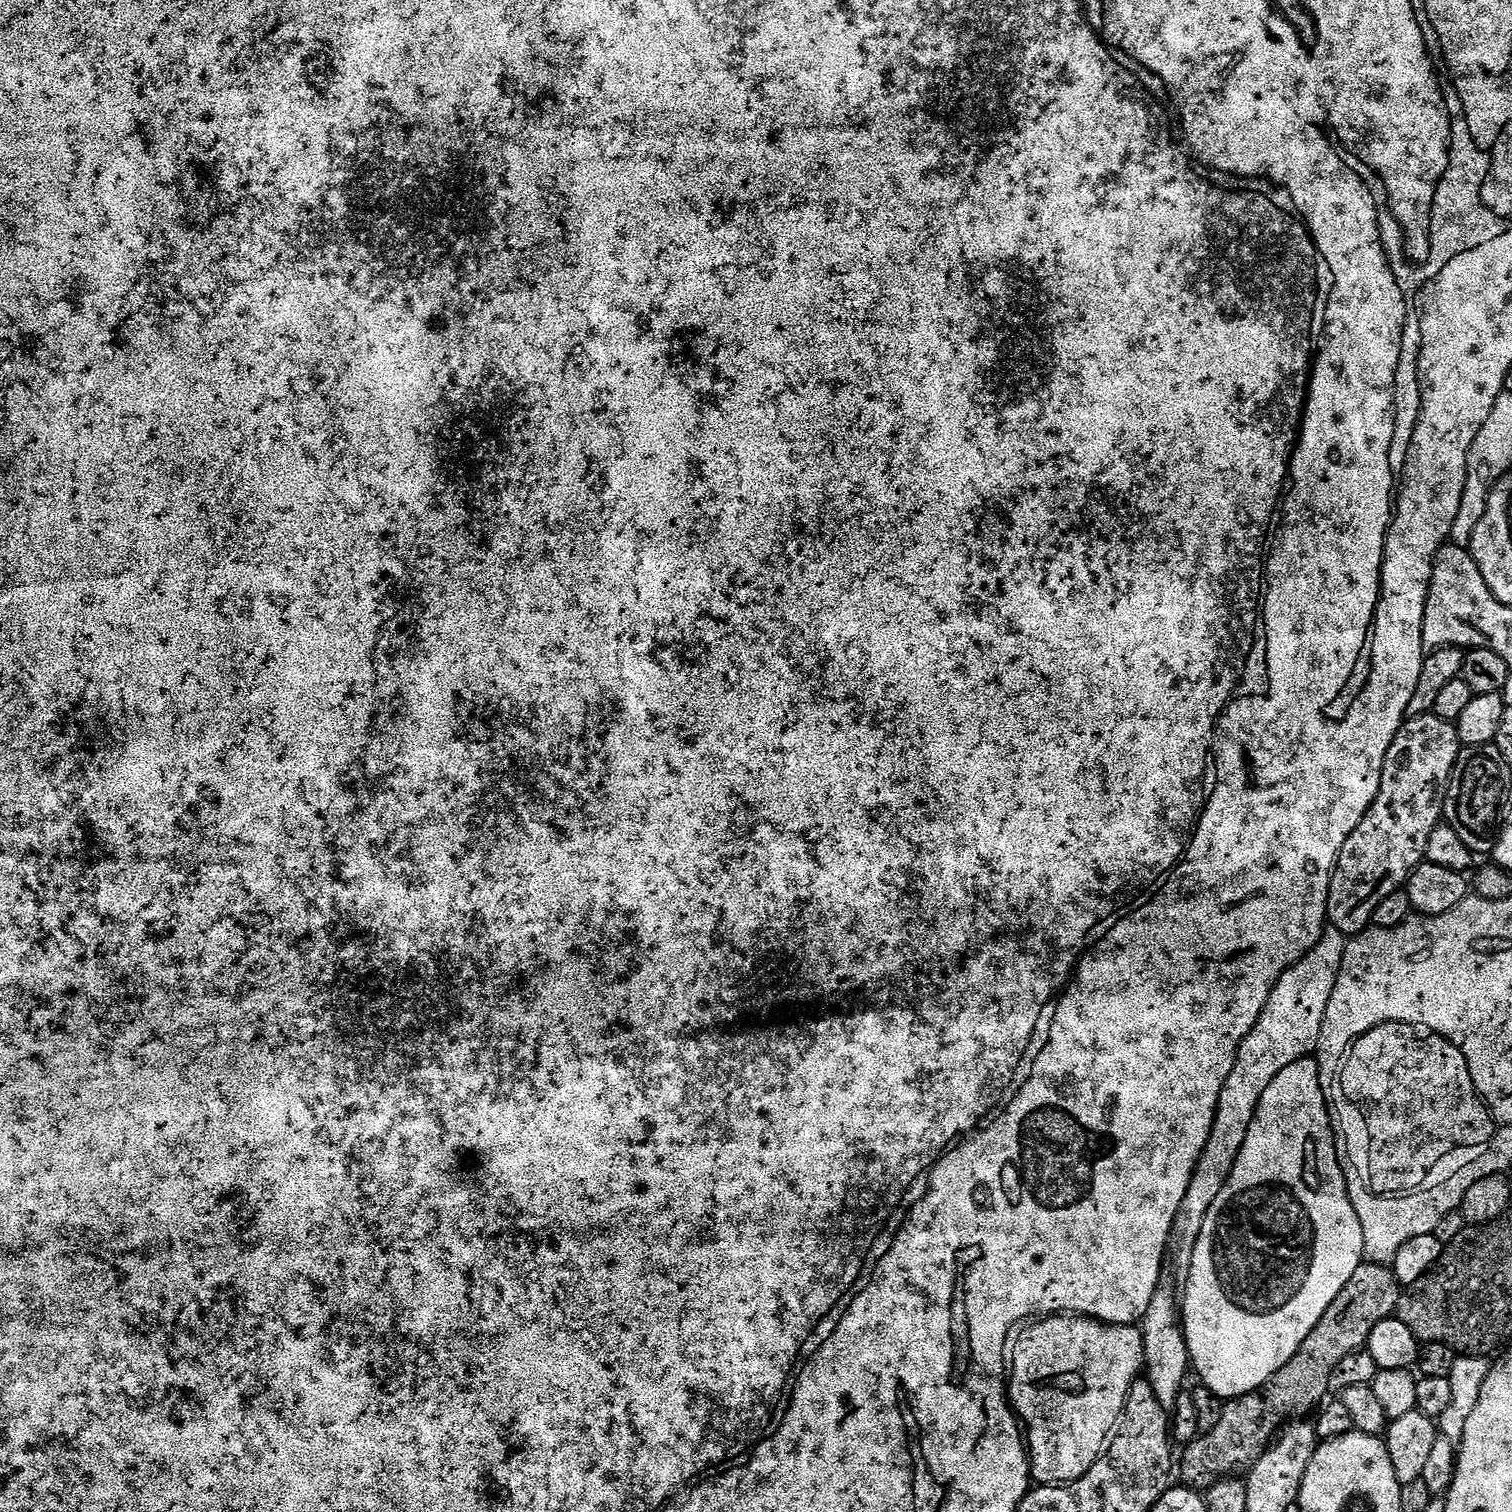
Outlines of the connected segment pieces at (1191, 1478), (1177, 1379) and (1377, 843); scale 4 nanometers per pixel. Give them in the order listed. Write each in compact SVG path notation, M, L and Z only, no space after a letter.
M1365 1262L1354 1270L1354 1275L1342 1294L1330 1302L1326 1314L1310 1330L1306 1342L1257 1392L1237 1396L1225 1403L1222 1418L1214 1430L1205 1436L1197 1436L1195 1442L1187 1445L1178 1456L1178 1476L1193 1490L1213 1488L1219 1480L1239 1477L1246 1474L1262 1458L1269 1444L1289 1422L1303 1417L1304 1412L1315 1413L1325 1403L1329 1395L1330 1374L1346 1358L1346 1354L1361 1351L1370 1338L1370 1330L1378 1322L1389 1319L1395 1313L1400 1301L1401 1284L1396 1280L1387 1264Z
M1167 1286L1157 1288L1150 1306L1146 1306L1146 1314L1142 1321L1144 1333L1144 1367L1146 1378L1154 1390L1154 1398L1164 1408L1176 1407L1178 1394L1185 1387L1184 1379L1190 1376L1188 1359L1188 1343L1184 1337L1182 1316L1178 1311L1178 1292Z
M1425 714L1405 719L1401 724L1384 759L1378 798L1374 798L1362 822L1358 822L1350 838L1346 838L1340 856L1336 859L1336 869L1332 871L1327 923L1338 929L1345 938L1357 936L1369 927L1374 910L1378 910L1378 902L1401 891L1408 883L1408 875L1425 859L1426 842L1430 842L1430 834L1434 834L1434 830L1442 822L1444 794L1448 790L1448 780L1452 777L1454 762L1461 747L1460 735L1456 733L1453 721Z

